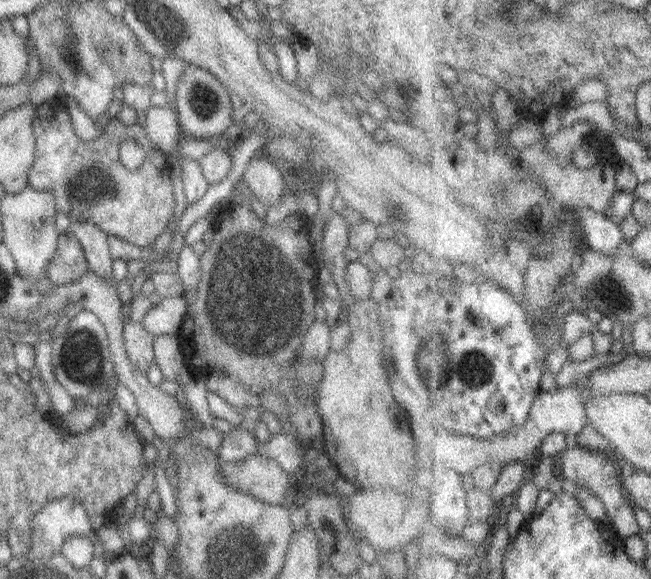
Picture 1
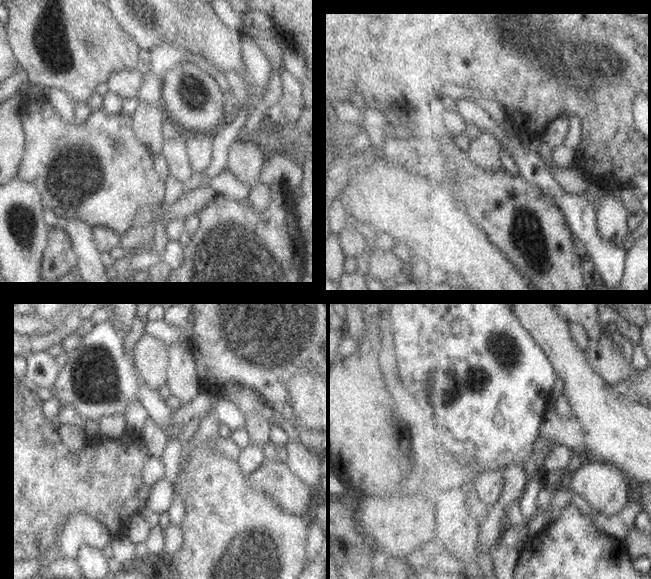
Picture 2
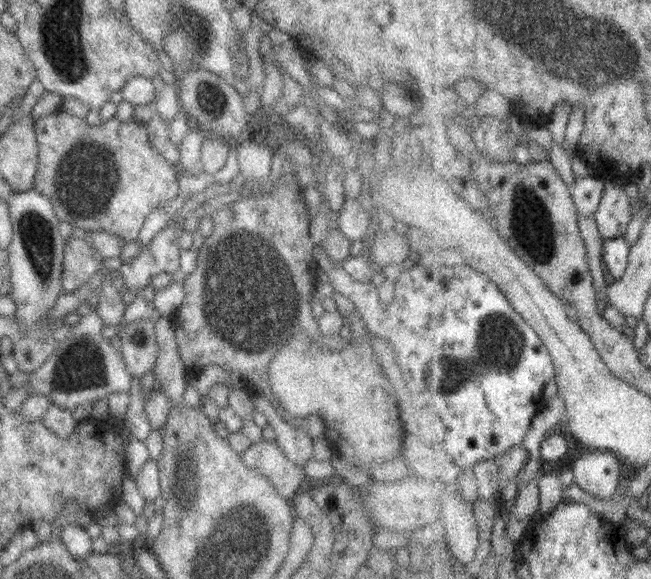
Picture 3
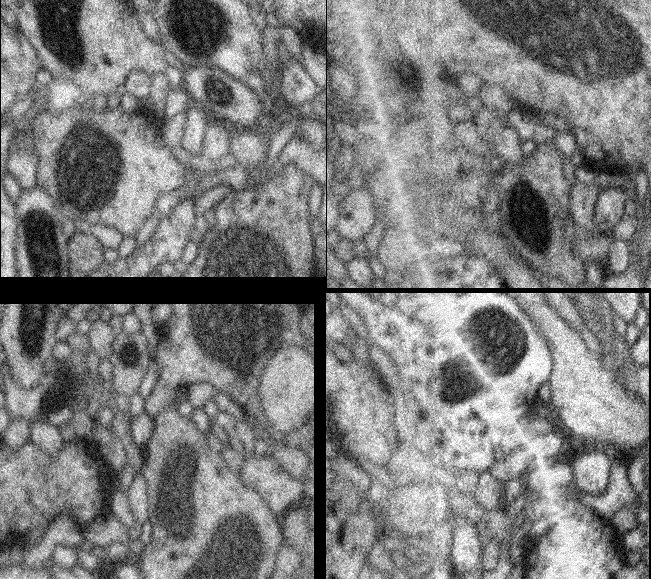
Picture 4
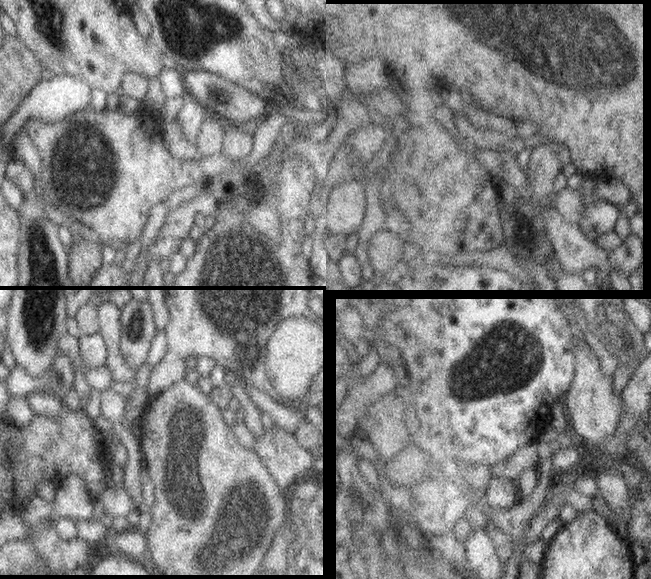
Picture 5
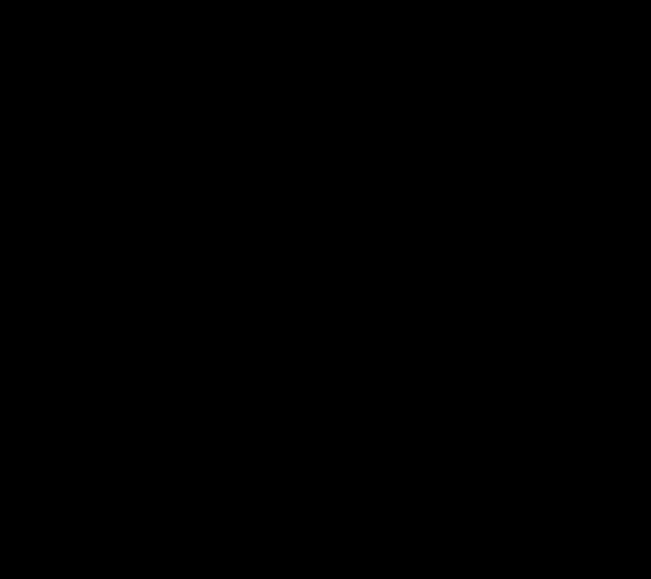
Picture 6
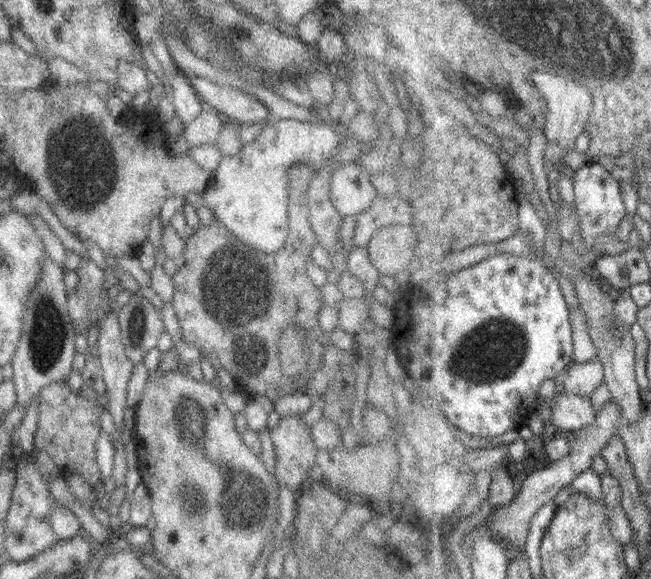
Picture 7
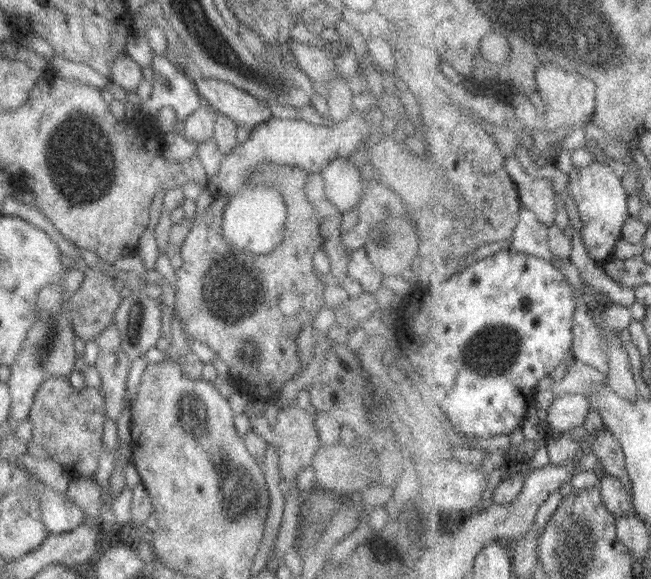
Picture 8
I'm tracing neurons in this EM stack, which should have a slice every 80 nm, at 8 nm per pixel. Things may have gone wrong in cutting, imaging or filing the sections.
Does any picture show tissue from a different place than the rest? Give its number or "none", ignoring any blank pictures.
none

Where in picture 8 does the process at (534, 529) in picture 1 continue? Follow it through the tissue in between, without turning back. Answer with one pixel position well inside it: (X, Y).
(588, 568)

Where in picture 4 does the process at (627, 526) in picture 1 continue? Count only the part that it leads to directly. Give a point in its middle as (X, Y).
(593, 470)

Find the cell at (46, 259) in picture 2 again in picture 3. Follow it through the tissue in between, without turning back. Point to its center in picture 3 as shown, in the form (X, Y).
(80, 262)

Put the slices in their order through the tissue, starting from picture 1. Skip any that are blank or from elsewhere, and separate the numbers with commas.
1, 2, 3, 4, 5, 7, 8

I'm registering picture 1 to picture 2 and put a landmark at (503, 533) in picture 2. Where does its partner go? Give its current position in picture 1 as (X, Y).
(499, 519)

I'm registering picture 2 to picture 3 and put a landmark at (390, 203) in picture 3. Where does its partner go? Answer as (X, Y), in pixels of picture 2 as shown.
(386, 216)

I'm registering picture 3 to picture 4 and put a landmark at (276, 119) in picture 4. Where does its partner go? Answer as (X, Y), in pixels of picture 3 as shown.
(273, 126)

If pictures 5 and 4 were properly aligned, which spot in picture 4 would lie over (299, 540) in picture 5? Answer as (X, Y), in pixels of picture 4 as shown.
(292, 564)

